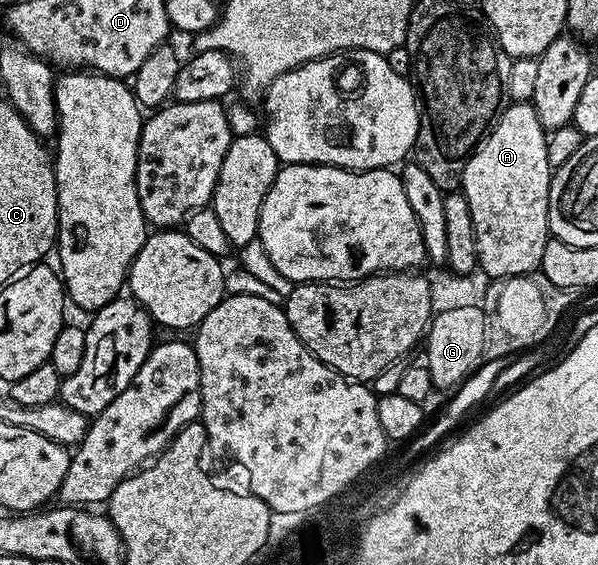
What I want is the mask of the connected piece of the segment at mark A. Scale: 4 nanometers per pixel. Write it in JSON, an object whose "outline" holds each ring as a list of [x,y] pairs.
{"outline":[[[512,102],[499,113],[484,139],[476,145],[464,167],[462,191],[470,202],[470,214],[474,218],[474,234],[480,259],[479,271],[492,280],[504,280],[508,276],[526,276],[535,273],[542,262],[542,250],[550,239],[548,230],[548,203],[554,169],[546,158],[548,137],[538,122],[538,114],[531,103]]]}

